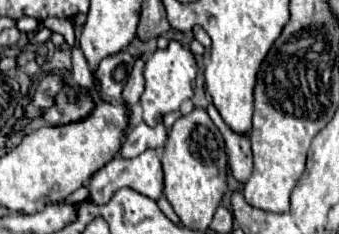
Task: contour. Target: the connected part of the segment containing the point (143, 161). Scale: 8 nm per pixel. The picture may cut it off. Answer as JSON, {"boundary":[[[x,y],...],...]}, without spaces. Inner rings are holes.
{"boundary":[[[147,149],[141,155],[133,157],[133,159],[125,159],[121,155],[113,157],[103,169],[99,169],[91,181],[89,181],[89,199],[93,199],[95,203],[107,203],[111,199],[111,195],[121,189],[121,187],[131,187],[151,199],[159,199],[163,195],[163,171],[161,171],[161,159],[159,159],[159,151]]]}

